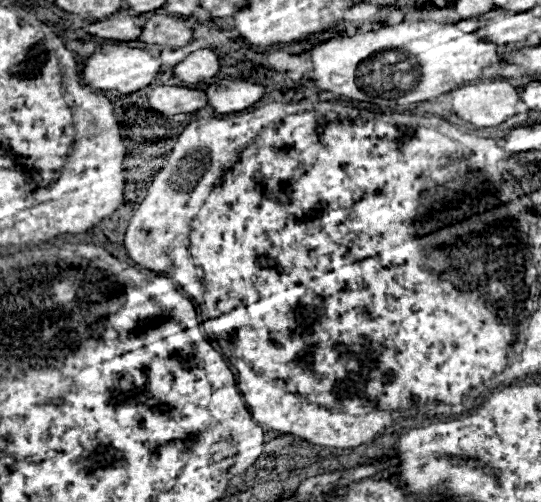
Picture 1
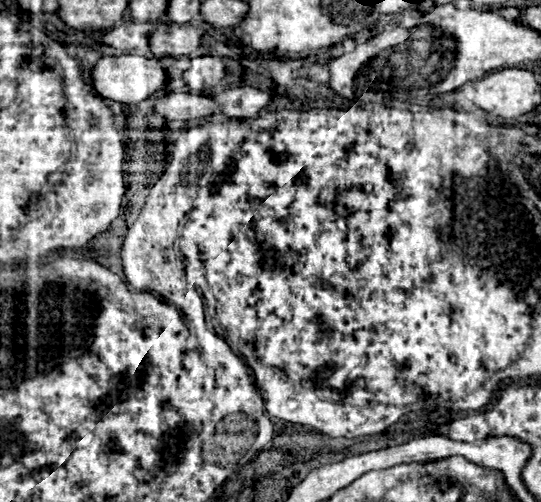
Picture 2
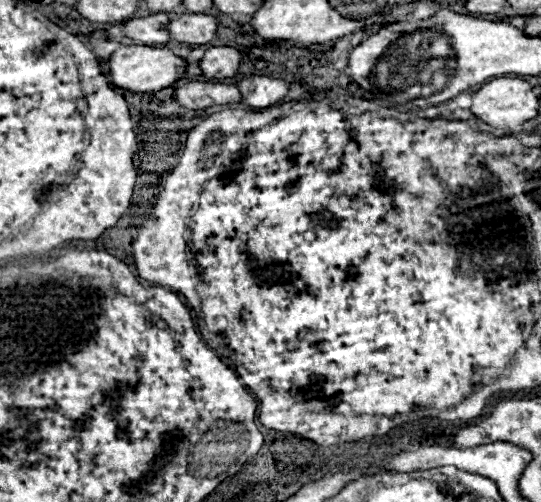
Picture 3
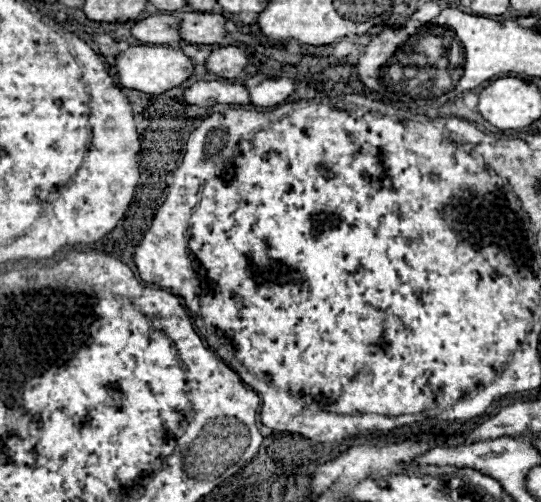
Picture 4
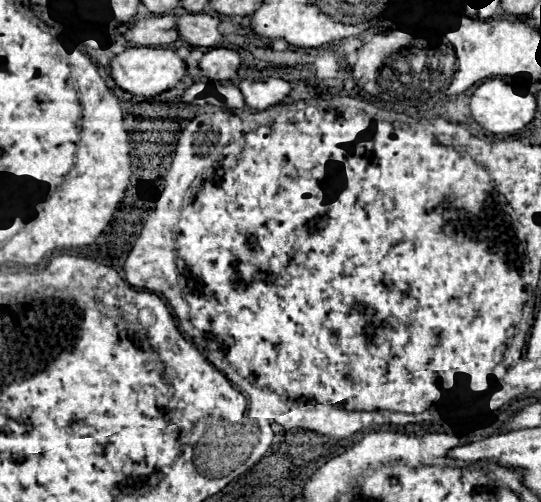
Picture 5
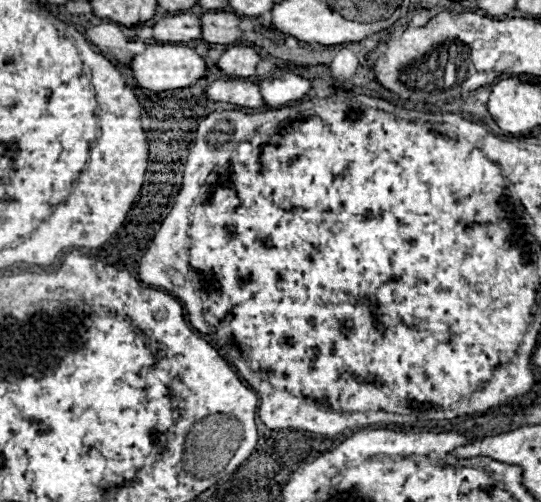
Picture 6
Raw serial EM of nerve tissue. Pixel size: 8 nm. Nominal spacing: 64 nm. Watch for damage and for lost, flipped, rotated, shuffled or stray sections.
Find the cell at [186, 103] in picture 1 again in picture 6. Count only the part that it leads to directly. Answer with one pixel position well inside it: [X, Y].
[244, 94]

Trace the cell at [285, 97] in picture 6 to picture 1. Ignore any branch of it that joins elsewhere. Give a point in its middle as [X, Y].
[226, 97]

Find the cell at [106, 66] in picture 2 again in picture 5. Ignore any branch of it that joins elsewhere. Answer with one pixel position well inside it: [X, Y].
[143, 71]

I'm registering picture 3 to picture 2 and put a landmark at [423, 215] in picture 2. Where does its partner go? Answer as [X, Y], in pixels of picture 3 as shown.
[413, 225]

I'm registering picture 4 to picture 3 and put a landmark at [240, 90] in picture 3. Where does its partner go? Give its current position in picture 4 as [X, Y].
[240, 90]

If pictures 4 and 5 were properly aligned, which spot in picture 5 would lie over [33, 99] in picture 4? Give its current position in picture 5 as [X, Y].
[20, 101]

